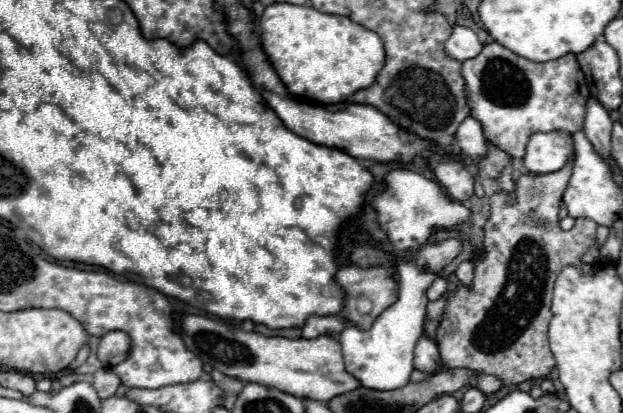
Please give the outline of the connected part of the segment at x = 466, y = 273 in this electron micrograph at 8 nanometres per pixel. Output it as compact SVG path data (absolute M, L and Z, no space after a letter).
M462 262L460 266L458 266L458 270L456 270L456 276L458 276L458 280L460 280L460 286L464 286L464 288L470 288L472 286L472 262Z

